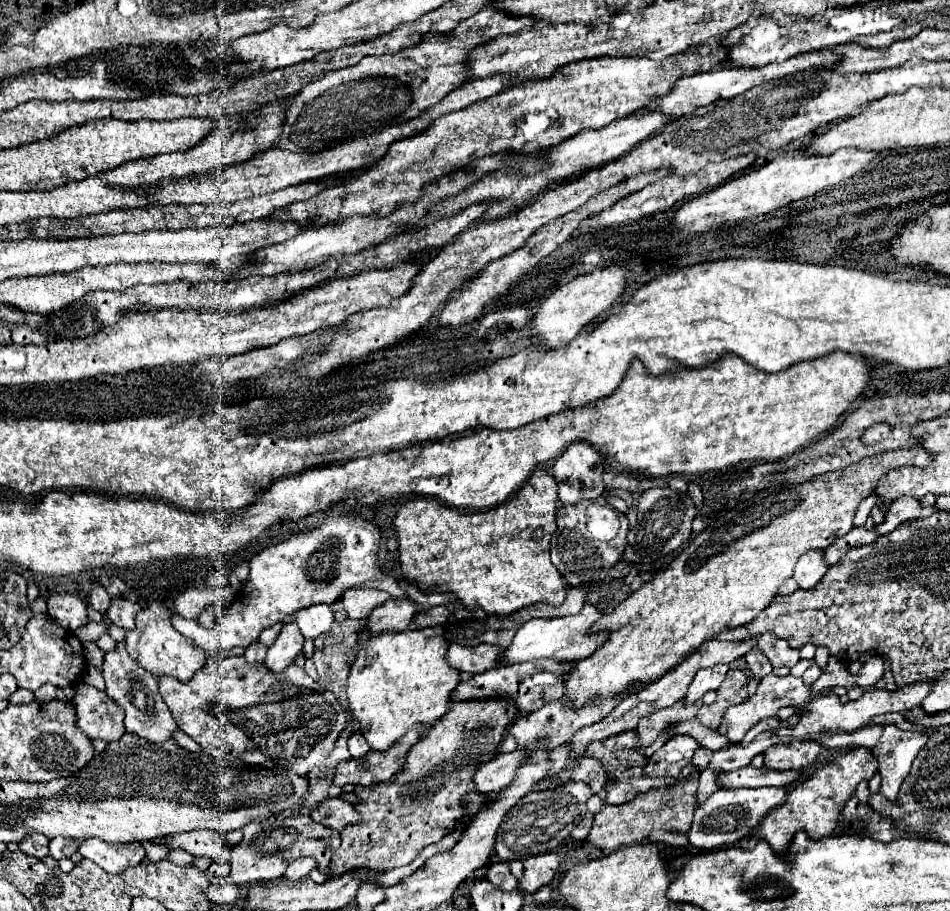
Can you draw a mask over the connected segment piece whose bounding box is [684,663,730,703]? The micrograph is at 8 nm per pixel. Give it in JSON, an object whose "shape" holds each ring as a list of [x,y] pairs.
{"shape":[[[714,665],[714,667],[708,667],[708,669],[700,669],[692,681],[692,685],[688,687],[688,693],[686,693],[686,703],[694,703],[698,699],[702,699],[702,695],[710,689],[718,689],[720,683],[724,681],[726,673],[728,673],[728,665]]]}

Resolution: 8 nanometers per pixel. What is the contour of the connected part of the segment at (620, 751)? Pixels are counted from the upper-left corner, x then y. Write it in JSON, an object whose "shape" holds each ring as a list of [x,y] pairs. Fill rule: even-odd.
{"shape":[[[636,729],[624,731],[620,735],[612,735],[612,739],[604,739],[600,743],[590,743],[588,751],[584,751],[584,757],[596,757],[604,771],[606,771],[606,803],[608,805],[622,805],[624,801],[630,801],[632,797],[646,793],[648,789],[656,789],[656,787],[666,787],[666,785],[674,785],[678,779],[684,777],[684,773],[680,773],[674,779],[652,779],[644,775],[644,763],[648,761],[644,747],[638,745],[638,733]]]}

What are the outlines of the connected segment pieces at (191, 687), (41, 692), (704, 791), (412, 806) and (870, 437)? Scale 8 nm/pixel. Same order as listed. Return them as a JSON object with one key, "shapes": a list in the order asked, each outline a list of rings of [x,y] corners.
{"shapes":[[[[236,655],[210,657],[206,665],[186,683],[166,675],[158,677],[158,691],[172,711],[176,725],[186,735],[190,735],[206,753],[214,755],[216,759],[242,759],[248,765],[268,769],[290,769],[298,775],[306,775],[308,769],[330,755],[340,731],[348,723],[348,715],[338,703],[336,695],[322,689],[298,665],[290,665],[284,669],[284,673],[272,675],[272,671],[264,667],[264,661],[248,663],[244,657]]],[[[44,683],[34,695],[36,695],[36,701],[42,701],[42,703],[52,701],[52,699],[56,699],[56,687],[50,683]]],[[[706,769],[700,773],[700,787],[698,787],[698,805],[702,805],[714,791],[720,789],[720,777],[722,771],[718,769]]],[[[508,697],[452,703],[450,711],[432,725],[430,733],[410,749],[400,773],[386,783],[356,787],[354,793],[360,799],[356,809],[362,815],[362,823],[342,831],[342,845],[332,855],[328,873],[342,875],[352,867],[396,869],[412,863],[424,847],[454,831],[464,813],[460,797],[474,791],[472,771],[496,757],[498,745],[512,725],[516,711],[514,701]]],[[[876,423],[876,425],[870,427],[860,439],[862,439],[864,443],[878,443],[878,441],[886,439],[890,433],[892,433],[892,427],[890,427],[890,425],[886,425],[886,423]]]]}

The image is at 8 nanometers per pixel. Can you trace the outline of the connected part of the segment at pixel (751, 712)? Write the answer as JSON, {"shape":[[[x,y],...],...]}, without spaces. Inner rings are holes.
{"shape":[[[770,673],[770,675],[766,675],[766,677],[760,681],[760,685],[758,685],[758,689],[756,689],[756,695],[752,695],[748,701],[744,701],[744,703],[740,703],[740,705],[734,705],[734,707],[730,707],[730,709],[726,711],[724,721],[722,721],[722,725],[718,727],[718,731],[724,733],[724,735],[726,735],[728,739],[732,739],[732,741],[742,741],[742,737],[748,733],[748,729],[750,729],[752,725],[756,725],[760,719],[766,719],[766,717],[776,715],[776,711],[778,711],[780,707],[788,707],[788,705],[792,705],[792,707],[802,707],[802,705],[806,705],[808,701],[812,701],[812,697],[814,697],[814,695],[812,695],[810,687],[804,685],[802,679],[792,677],[792,675],[776,677],[774,673]]]}

